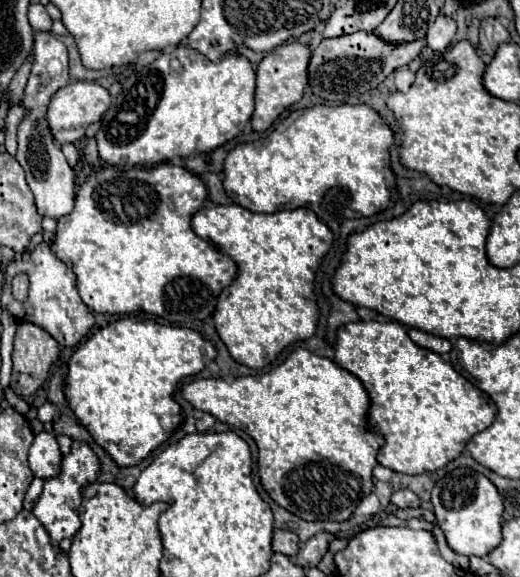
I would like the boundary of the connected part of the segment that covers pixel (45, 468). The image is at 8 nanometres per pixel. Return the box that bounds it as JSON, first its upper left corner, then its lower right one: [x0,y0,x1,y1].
[28,432,62,478]

